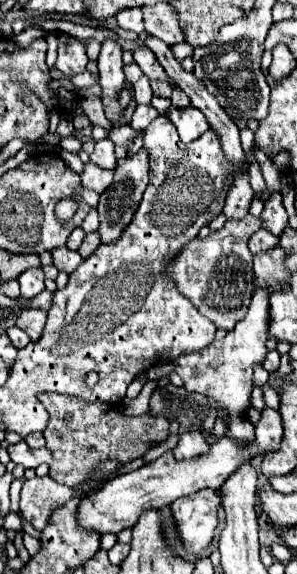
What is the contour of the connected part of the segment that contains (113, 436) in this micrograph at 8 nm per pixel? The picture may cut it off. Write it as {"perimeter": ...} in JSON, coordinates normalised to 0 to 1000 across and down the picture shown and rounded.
{"perimeter":[[[131,686],[125,693],[165,718],[165,739],[152,746],[158,784],[178,791],[165,829],[232,850],[266,847],[293,833],[306,815],[333,808],[333,801],[387,798],[407,805],[441,805],[481,794],[508,770],[562,767],[576,732],[562,732],[549,721],[515,728],[502,721],[428,725],[387,704],[333,697],[286,700],[273,693],[219,686]]]}

